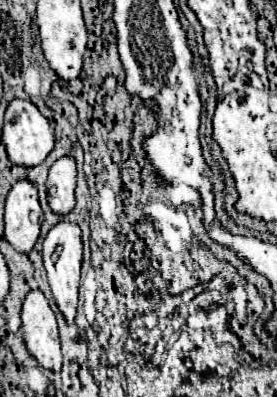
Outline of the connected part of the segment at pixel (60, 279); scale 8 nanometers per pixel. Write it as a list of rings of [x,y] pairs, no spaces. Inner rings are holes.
[[[59,221],[43,241],[43,264],[46,270],[53,299],[59,311],[65,315],[67,323],[73,323],[77,313],[77,295],[79,295],[79,277],[81,277],[81,261],[83,261],[83,241],[81,241],[81,227],[71,221]]]

